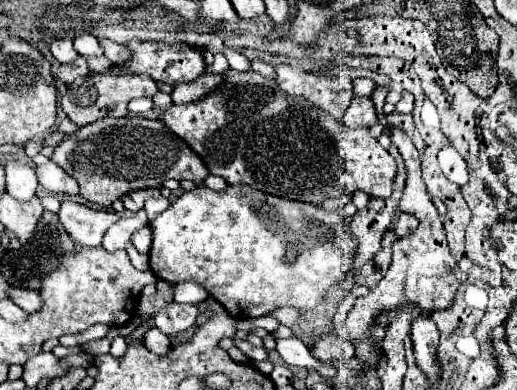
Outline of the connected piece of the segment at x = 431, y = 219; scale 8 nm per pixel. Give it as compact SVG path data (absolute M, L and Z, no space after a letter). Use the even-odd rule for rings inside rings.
M389 127L389 137L391 137L391 143L399 149L399 153L405 161L405 169L407 169L407 181L405 181L405 189L403 189L399 207L401 207L401 211L409 211L419 219L419 229L393 243L393 261L391 261L387 275L377 283L375 289L371 289L369 295L359 297L353 305L353 309L349 311L345 325L353 333L353 337L357 337L357 341L353 341L353 345L357 349L357 359L361 359L363 363L367 363L371 367L377 367L381 353L379 353L377 345L369 345L369 341L365 341L365 329L369 327L369 323L373 323L373 317L377 313L391 313L403 301L417 303L423 309L423 313L433 311L433 309L447 309L453 303L455 291L467 281L467 275L459 269L459 265L455 263L455 259L449 253L443 221L441 221L435 205L431 203L431 197L421 179L421 159L419 159L419 153L417 153L413 141L397 127Z

